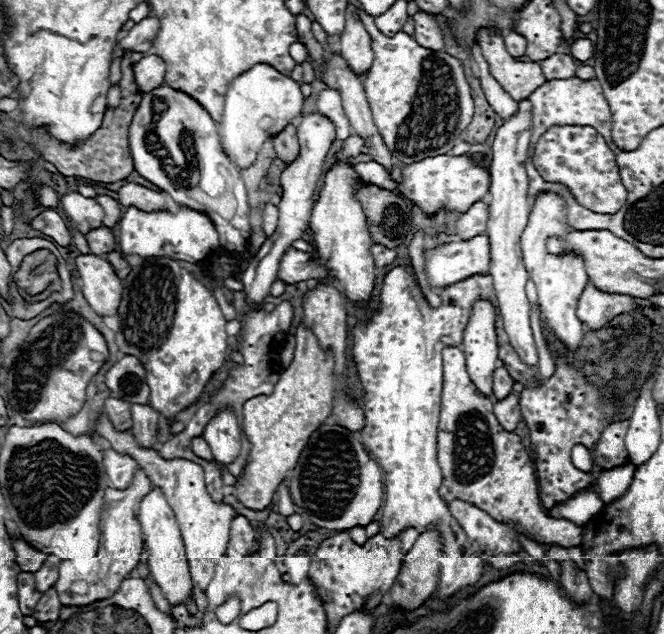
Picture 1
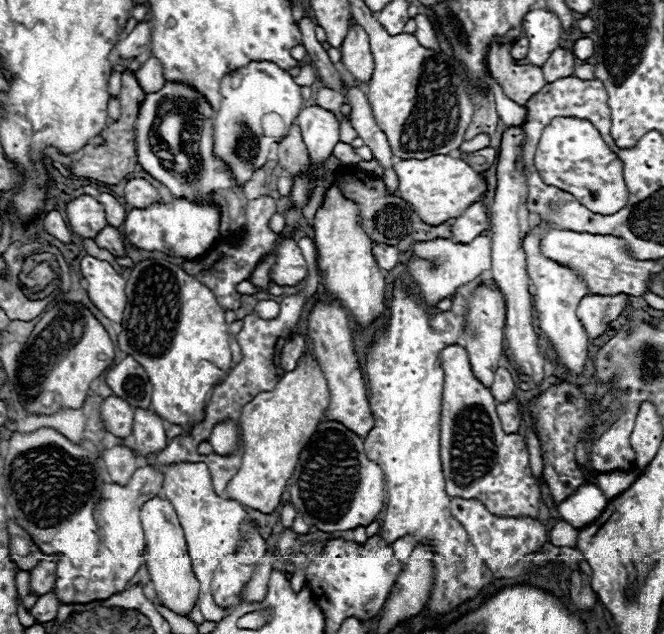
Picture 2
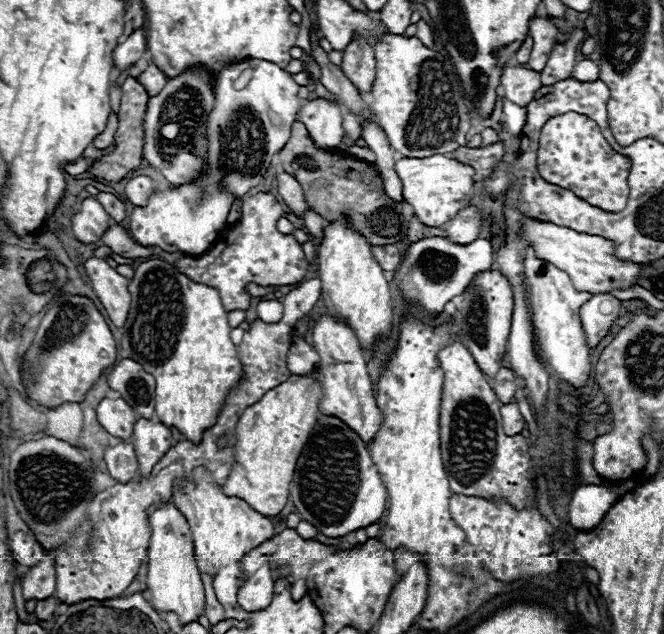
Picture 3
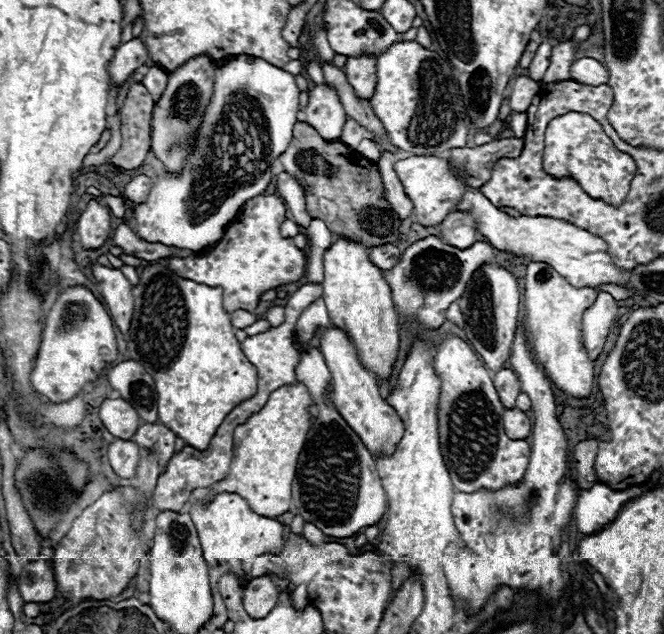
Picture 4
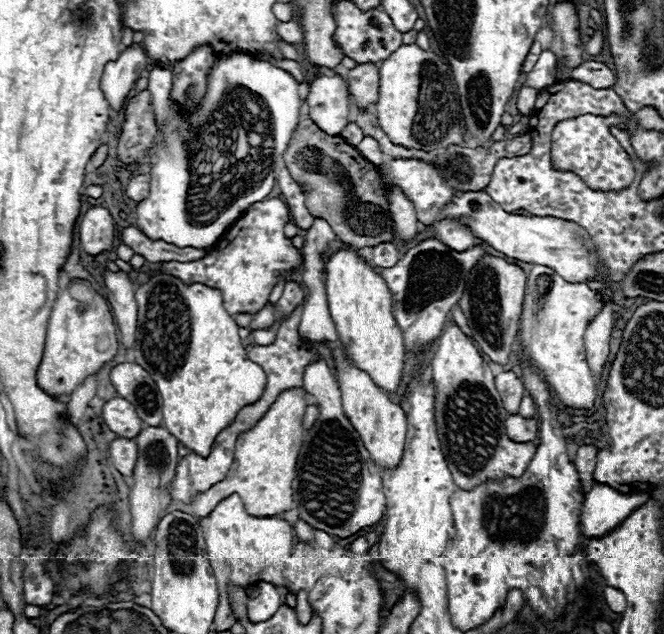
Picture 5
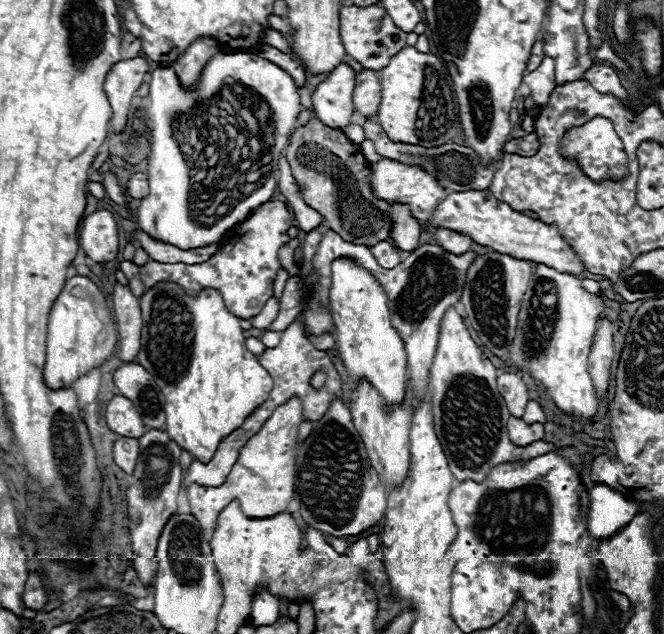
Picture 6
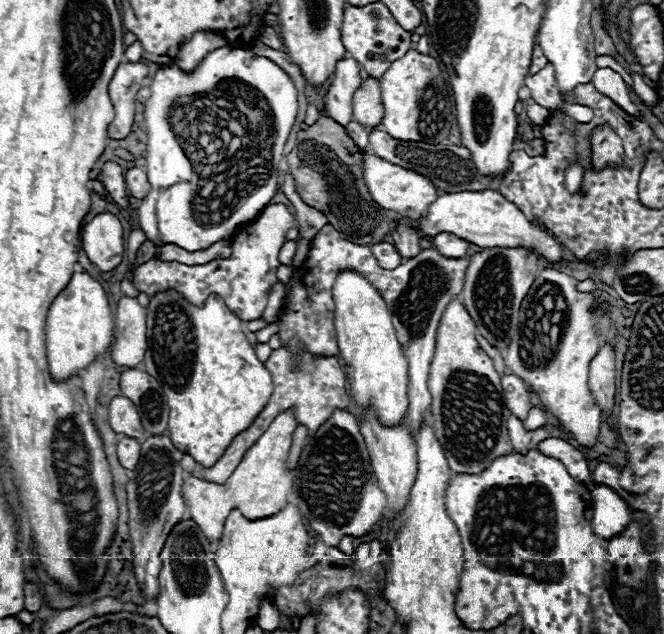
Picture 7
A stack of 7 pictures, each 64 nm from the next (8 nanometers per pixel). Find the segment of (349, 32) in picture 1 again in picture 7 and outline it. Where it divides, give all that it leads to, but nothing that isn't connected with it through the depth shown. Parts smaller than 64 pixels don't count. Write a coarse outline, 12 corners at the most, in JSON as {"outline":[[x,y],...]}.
{"outline":[[364,78],[354,92],[354,118],[376,128],[384,116],[380,82]]}

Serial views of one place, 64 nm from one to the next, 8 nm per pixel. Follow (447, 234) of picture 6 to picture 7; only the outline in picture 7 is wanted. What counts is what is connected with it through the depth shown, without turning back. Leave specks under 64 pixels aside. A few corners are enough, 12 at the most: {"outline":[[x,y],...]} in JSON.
{"outline":[[450,232],[434,236],[432,244],[448,258],[468,252],[468,242]]}

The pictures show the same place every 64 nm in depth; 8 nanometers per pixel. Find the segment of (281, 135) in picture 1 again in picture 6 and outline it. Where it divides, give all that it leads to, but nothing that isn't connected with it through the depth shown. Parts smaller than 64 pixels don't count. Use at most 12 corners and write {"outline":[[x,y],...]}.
{"outline":[[320,120],[284,158],[304,202],[346,242],[390,238],[370,164]]}

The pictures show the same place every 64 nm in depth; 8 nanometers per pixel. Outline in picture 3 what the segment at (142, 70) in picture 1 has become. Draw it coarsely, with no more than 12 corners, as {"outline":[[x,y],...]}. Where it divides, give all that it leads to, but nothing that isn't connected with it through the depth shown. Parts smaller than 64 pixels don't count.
{"outline":[[150,64],[138,82],[156,96],[166,86],[164,72]]}

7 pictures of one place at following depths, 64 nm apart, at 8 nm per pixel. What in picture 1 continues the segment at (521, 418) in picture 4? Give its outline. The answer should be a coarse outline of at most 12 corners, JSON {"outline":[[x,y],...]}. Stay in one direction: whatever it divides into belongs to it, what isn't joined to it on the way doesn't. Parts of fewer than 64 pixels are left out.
{"outline":[[516,394],[494,404],[500,426],[512,432],[520,422]]}

